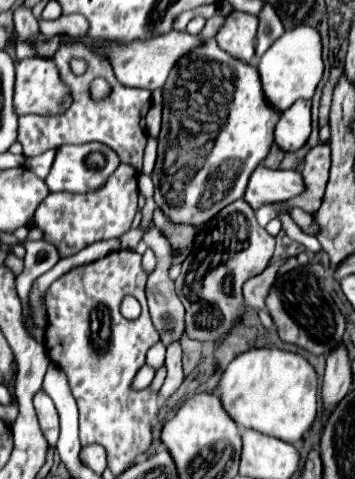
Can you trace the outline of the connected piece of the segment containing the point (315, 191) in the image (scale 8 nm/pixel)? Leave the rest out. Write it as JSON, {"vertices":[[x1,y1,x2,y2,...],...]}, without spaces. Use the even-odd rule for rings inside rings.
{"vertices":[[318,144,316,148,312,148,306,158,304,158,304,164,300,166,300,172,304,176,304,182,306,182,306,192,288,200,288,202,282,202,282,204,276,204,276,212,290,212,292,208,302,208,304,212,316,212,320,208,320,202,322,202,322,196,324,196,324,188,326,188,326,182,328,182,328,170,330,170,330,150,328,150,328,144]]}

